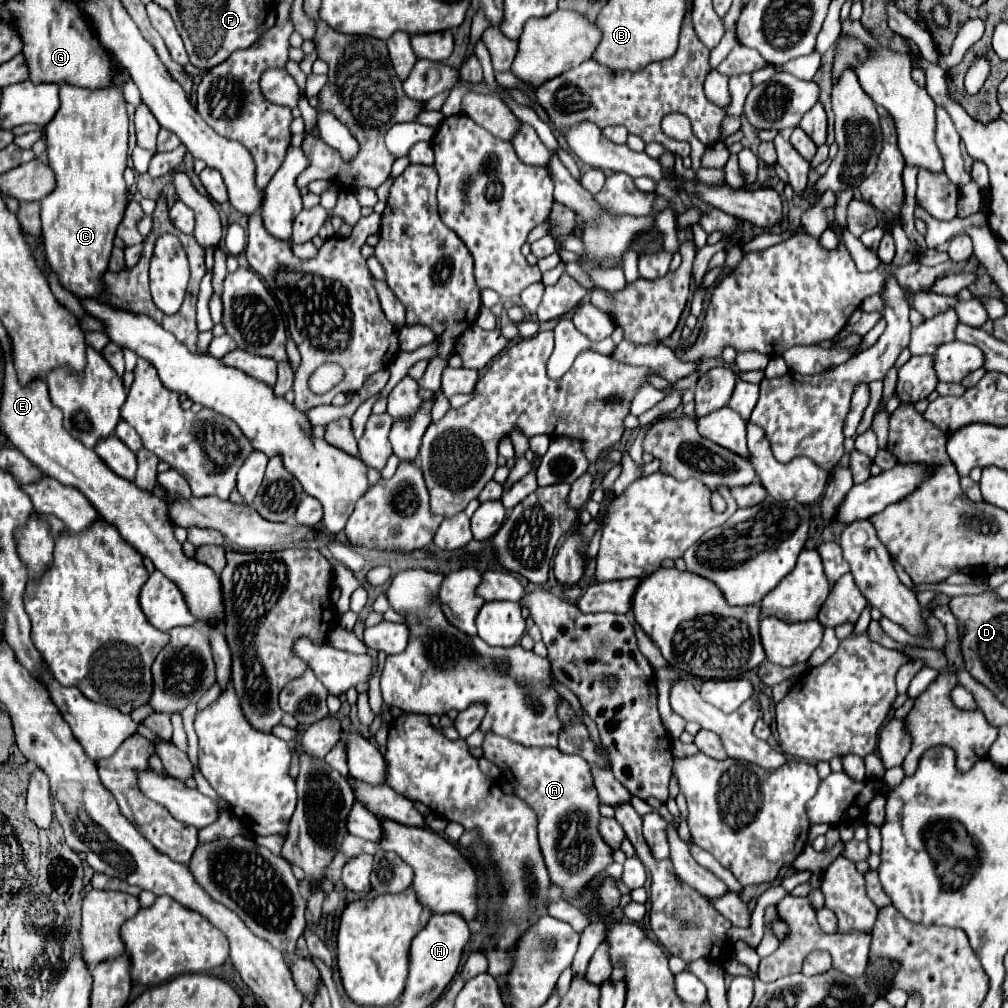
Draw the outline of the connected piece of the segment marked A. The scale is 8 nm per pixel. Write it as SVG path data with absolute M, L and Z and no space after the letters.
M487 733L483 757L495 763L511 781L517 797L533 807L539 817L539 843L551 875L551 883L561 889L567 903L587 905L585 891L613 863L613 849L599 833L599 797L593 785L591 765L581 757L565 757L557 747L523 747L501 735Z

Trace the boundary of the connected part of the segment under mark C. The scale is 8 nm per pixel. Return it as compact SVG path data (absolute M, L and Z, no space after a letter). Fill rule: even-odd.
M69 83L59 87L61 107L51 123L45 125L45 143L49 167L55 173L55 189L41 201L41 221L43 221L43 243L51 267L59 275L61 285L73 295L87 299L99 297L103 291L101 275L107 271L109 255L113 249L113 237L125 213L127 185L123 173L127 169L127 109L123 99L123 89L111 85L107 89L83 89Z

